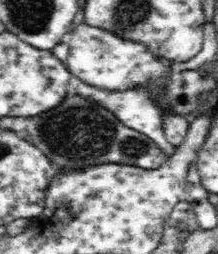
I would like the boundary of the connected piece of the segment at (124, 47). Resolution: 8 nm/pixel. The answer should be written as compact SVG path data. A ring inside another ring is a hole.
M82 22L72 29L67 38L69 43L69 57L65 65L75 81L87 83L98 89L108 91L122 91L132 88L142 88L148 92L150 100L154 100L162 110L163 136L166 143L178 147L188 135L189 120L186 116L171 111L169 99L165 94L165 87L169 84L173 61L160 58L150 51L142 42L126 40L114 32L102 28L94 28Z

